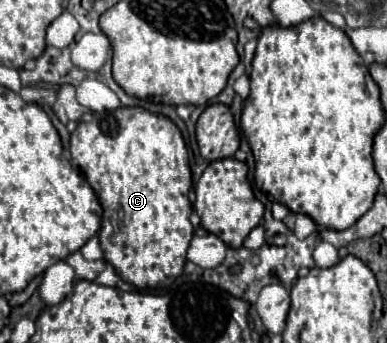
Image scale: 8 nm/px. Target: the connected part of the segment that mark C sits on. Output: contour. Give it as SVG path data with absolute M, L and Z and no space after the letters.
M119 107L107 113L93 113L79 121L77 129L71 133L69 151L73 165L85 175L103 205L99 243L105 261L115 267L123 281L133 283L137 289L169 287L183 273L187 247L193 237L193 225L189 221L192 213L189 201L191 169L187 147L177 125L163 115L153 115L139 107Z

